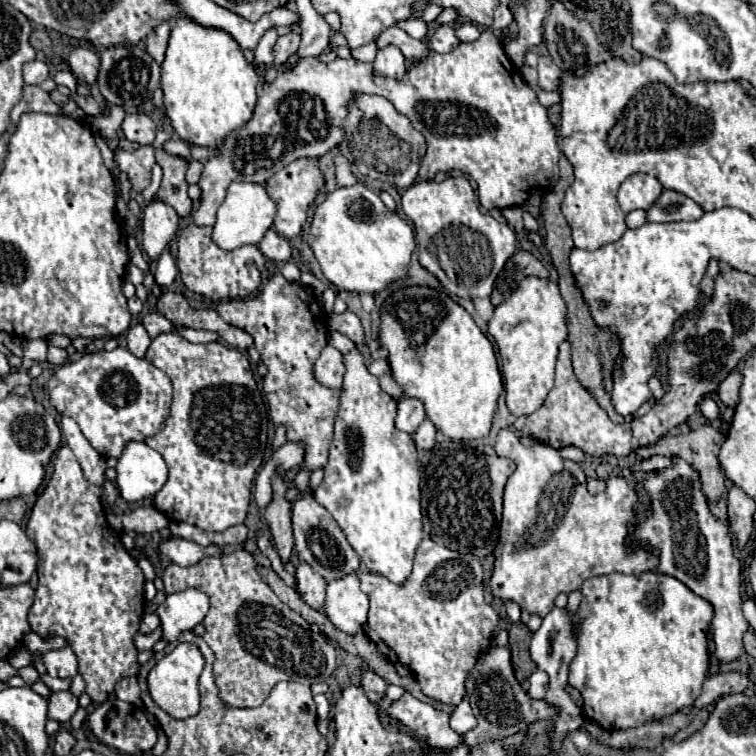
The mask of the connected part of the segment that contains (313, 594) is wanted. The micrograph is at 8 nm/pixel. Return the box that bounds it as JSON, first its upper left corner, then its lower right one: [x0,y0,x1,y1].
[295,563,327,609]

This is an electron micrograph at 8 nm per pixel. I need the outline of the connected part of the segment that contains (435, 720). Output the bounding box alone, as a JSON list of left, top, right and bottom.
[387,693,463,751]

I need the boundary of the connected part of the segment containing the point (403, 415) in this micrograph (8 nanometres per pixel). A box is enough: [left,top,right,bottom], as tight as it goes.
[395,397,425,435]

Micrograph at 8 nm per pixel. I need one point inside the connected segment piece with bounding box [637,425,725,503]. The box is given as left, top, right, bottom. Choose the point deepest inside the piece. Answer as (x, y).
(701, 447)

